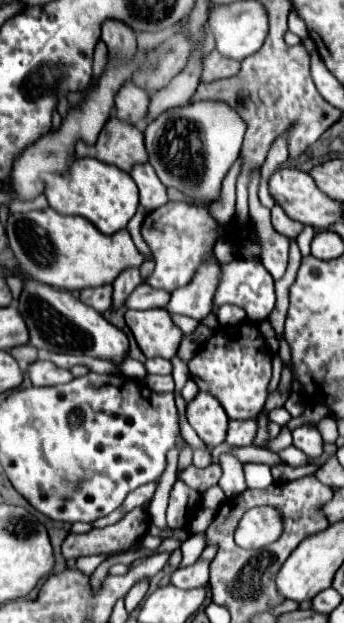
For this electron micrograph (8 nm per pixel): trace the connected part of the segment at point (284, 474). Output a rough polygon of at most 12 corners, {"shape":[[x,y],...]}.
{"shape":[[275,464],[275,482],[291,482],[317,472],[317,464]]}

